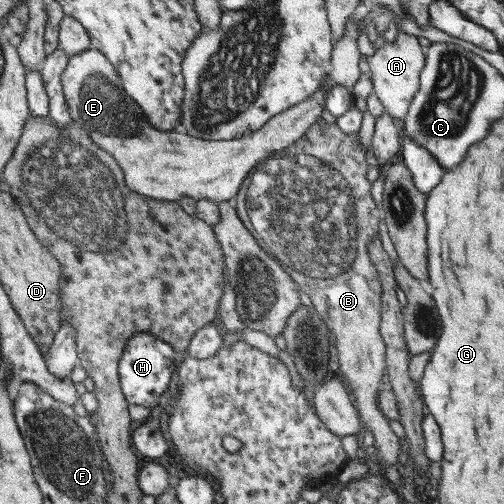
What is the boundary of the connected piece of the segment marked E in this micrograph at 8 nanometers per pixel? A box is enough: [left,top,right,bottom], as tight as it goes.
[63,19,361,204]

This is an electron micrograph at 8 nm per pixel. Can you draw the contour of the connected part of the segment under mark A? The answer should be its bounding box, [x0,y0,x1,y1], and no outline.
[365,29,425,123]

